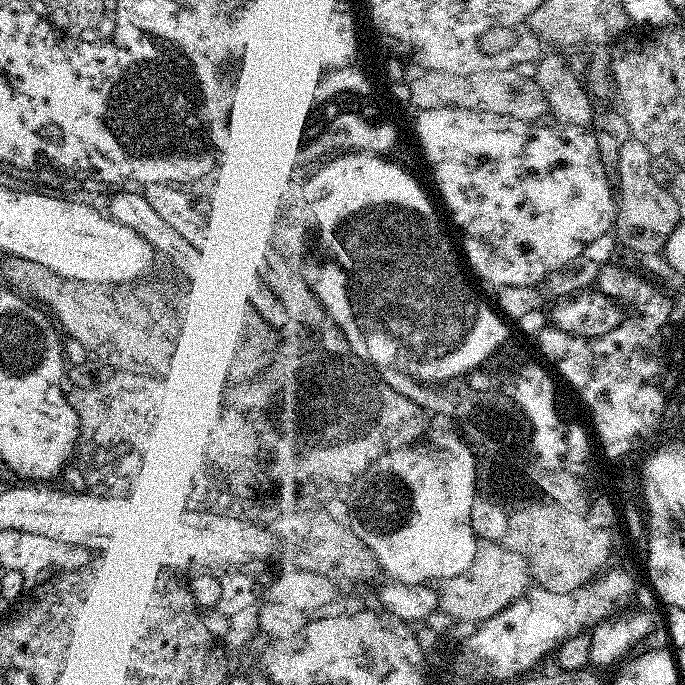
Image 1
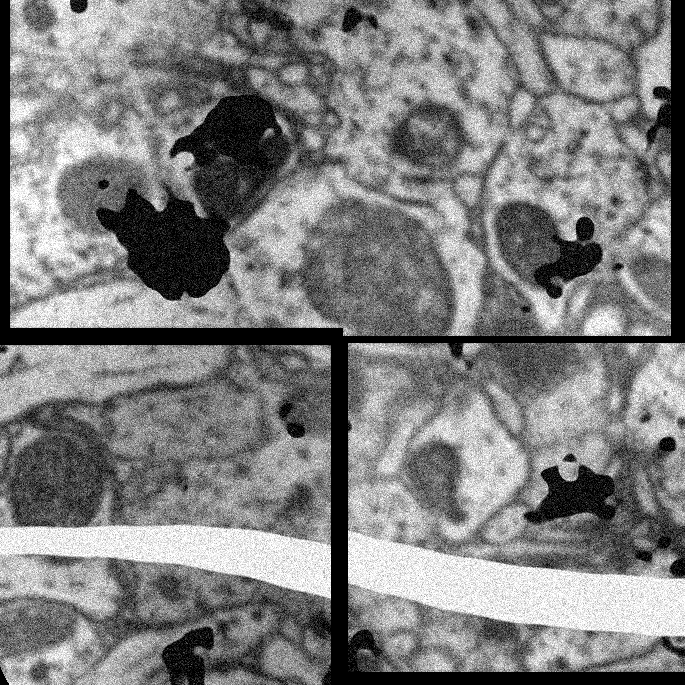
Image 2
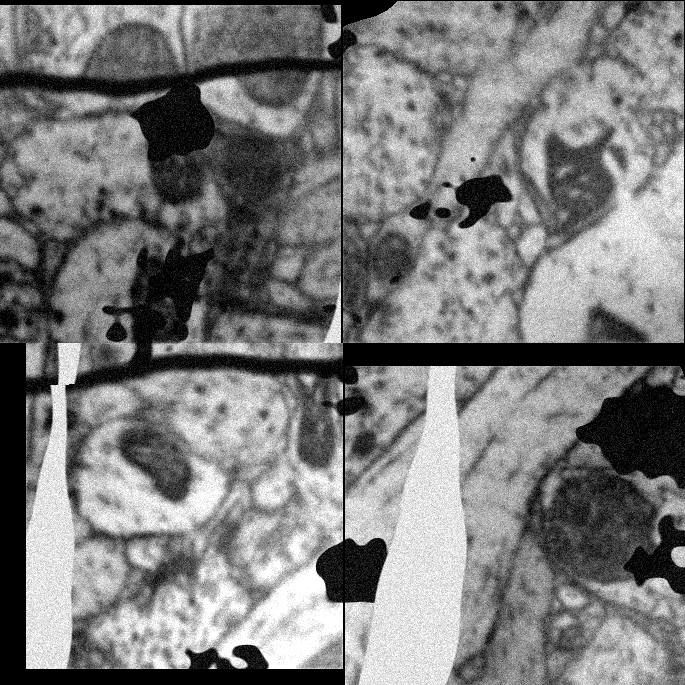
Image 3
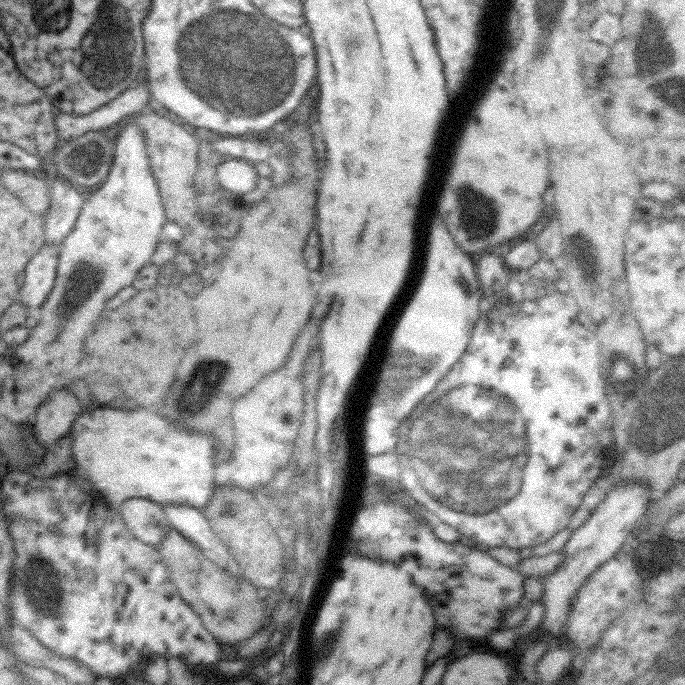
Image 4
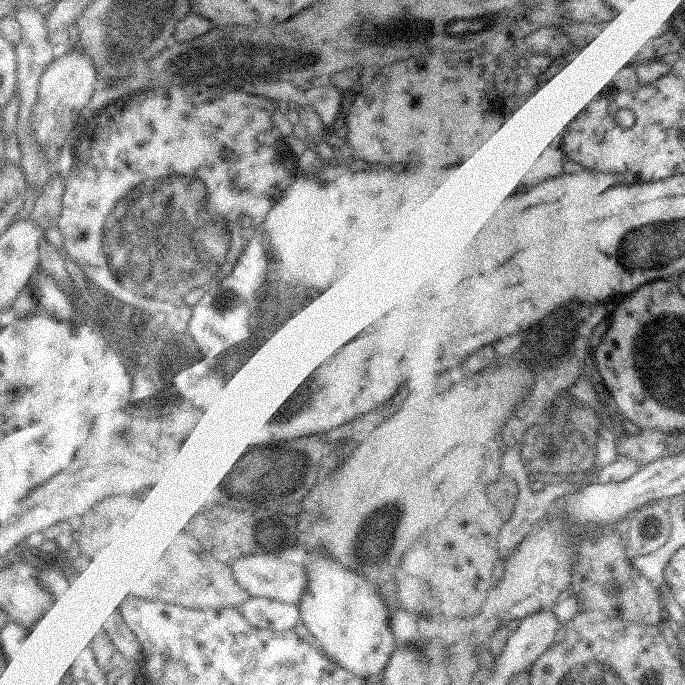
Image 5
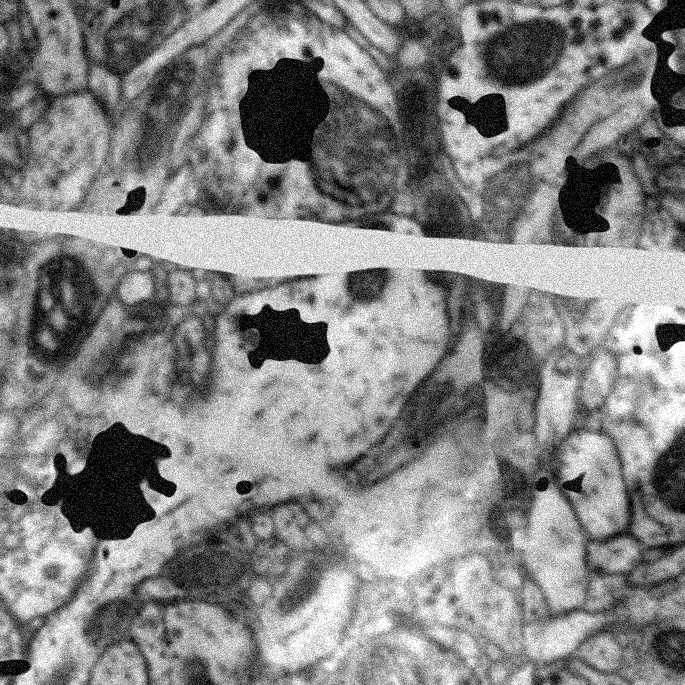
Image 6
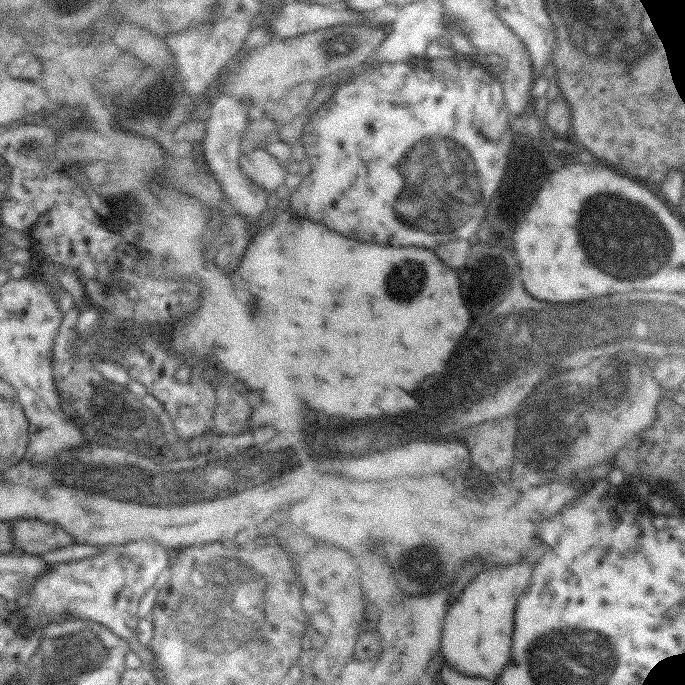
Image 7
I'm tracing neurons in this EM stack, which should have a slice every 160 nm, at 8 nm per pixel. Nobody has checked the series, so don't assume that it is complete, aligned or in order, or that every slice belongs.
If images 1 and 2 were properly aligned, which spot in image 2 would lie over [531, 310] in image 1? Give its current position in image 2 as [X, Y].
[491, 174]

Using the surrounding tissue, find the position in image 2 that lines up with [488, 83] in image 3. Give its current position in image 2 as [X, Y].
[208, 44]

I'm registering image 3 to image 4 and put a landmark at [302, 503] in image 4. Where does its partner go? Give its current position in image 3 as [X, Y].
[304, 147]

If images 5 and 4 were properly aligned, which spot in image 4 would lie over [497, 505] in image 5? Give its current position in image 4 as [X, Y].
[168, 276]

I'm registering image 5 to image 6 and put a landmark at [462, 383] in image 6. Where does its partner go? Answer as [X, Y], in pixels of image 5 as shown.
[289, 478]

